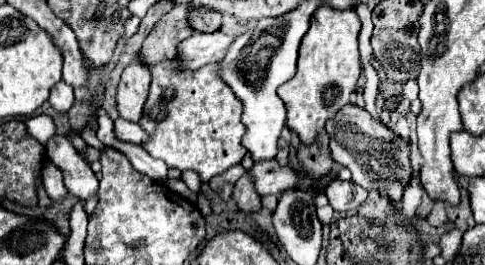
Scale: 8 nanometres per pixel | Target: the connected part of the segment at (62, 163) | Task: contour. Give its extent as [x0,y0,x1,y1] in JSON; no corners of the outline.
[45,135,99,199]

